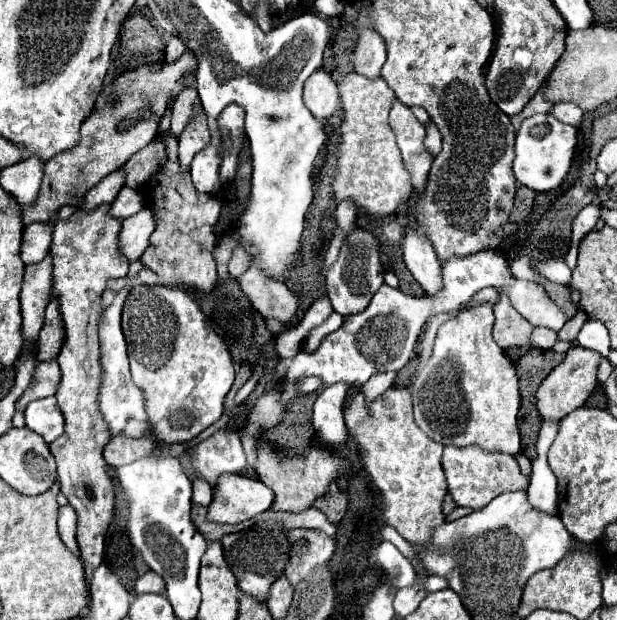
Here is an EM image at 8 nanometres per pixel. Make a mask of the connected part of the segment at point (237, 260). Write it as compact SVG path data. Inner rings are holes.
M238 246L230 258L230 264L228 264L230 276L242 276L248 270L248 266L250 266L250 260L246 260L246 250Z

